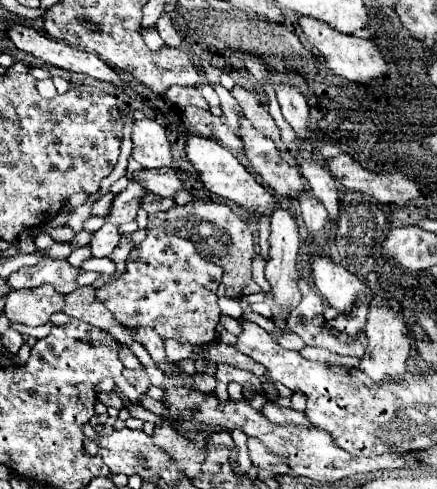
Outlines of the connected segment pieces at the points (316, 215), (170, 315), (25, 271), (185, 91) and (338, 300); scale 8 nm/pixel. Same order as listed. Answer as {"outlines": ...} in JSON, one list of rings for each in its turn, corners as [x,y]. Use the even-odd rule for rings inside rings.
{"outlines":[[[[304,192],[297,199],[300,203],[302,217],[307,228],[315,233],[316,229],[322,228],[328,221],[326,209],[321,202],[308,192]]],[[[152,228],[142,244],[130,252],[126,274],[98,288],[96,296],[124,326],[152,328],[160,336],[164,336],[164,330],[172,330],[168,338],[182,344],[204,346],[214,340],[214,328],[220,320],[216,296],[220,276],[220,266],[202,258],[190,240]]],[[[44,256],[38,264],[28,266],[28,268],[20,268],[18,272],[10,274],[8,286],[14,290],[20,290],[20,288],[52,284],[60,292],[74,292],[78,288],[76,280],[82,272],[84,272],[82,268],[68,264],[68,260]]],[[[174,86],[172,90],[166,92],[166,98],[178,108],[186,108],[186,106],[198,106],[204,110],[210,108],[208,102],[202,98],[200,90],[192,88],[192,86]]],[[[328,256],[314,258],[312,280],[322,296],[328,300],[328,304],[340,312],[348,312],[360,292],[374,294],[374,290],[364,286],[364,282],[360,282],[348,270],[336,266]]]]}

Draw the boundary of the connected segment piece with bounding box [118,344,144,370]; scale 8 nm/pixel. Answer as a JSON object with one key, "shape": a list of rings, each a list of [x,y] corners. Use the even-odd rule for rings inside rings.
{"shape":[[[120,344],[118,354],[120,354],[120,360],[122,360],[124,368],[128,368],[128,370],[142,370],[142,368],[144,368],[144,366],[140,364],[140,360],[134,356],[134,352],[130,352],[130,348],[128,348],[126,344]]]}

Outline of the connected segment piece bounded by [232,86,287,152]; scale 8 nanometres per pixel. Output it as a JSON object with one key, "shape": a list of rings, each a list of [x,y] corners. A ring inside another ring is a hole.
{"shape":[[[234,86],[232,88],[232,96],[240,102],[246,118],[252,122],[254,129],[264,134],[267,138],[270,138],[279,151],[287,151],[280,131],[271,117],[270,112],[254,98],[254,94],[248,92],[248,90],[244,90],[242,86]]]}

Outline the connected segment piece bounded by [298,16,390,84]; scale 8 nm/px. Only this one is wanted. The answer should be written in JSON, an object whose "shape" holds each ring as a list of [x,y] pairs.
{"shape":[[[302,16],[298,22],[300,22],[302,30],[304,30],[304,36],[306,36],[308,44],[320,52],[320,56],[326,60],[328,68],[334,74],[344,76],[350,82],[360,82],[360,84],[368,84],[368,82],[388,74],[390,62],[382,54],[380,46],[376,46],[376,42],[364,40],[364,38],[356,38],[356,36],[346,36],[346,34],[330,28],[328,24],[320,24],[320,20],[316,20],[316,18]]]}

